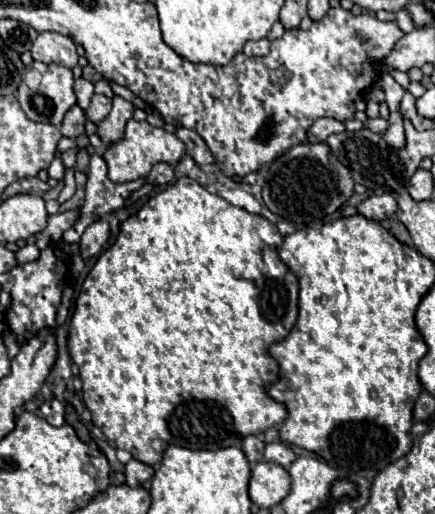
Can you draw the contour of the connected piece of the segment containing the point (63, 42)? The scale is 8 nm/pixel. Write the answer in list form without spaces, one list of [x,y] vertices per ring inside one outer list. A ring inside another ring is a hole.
[[[40,33],[30,51],[34,61],[60,63],[68,69],[74,69],[78,65],[78,53],[74,41],[60,33]]]

